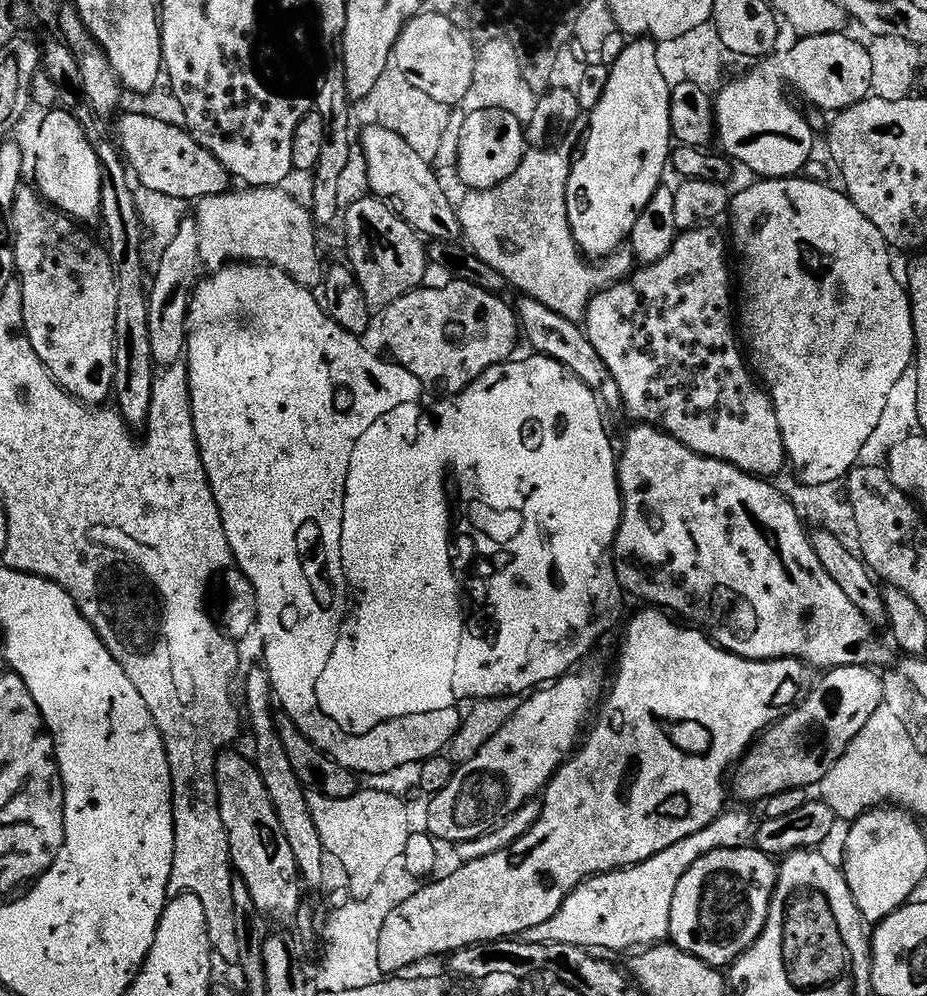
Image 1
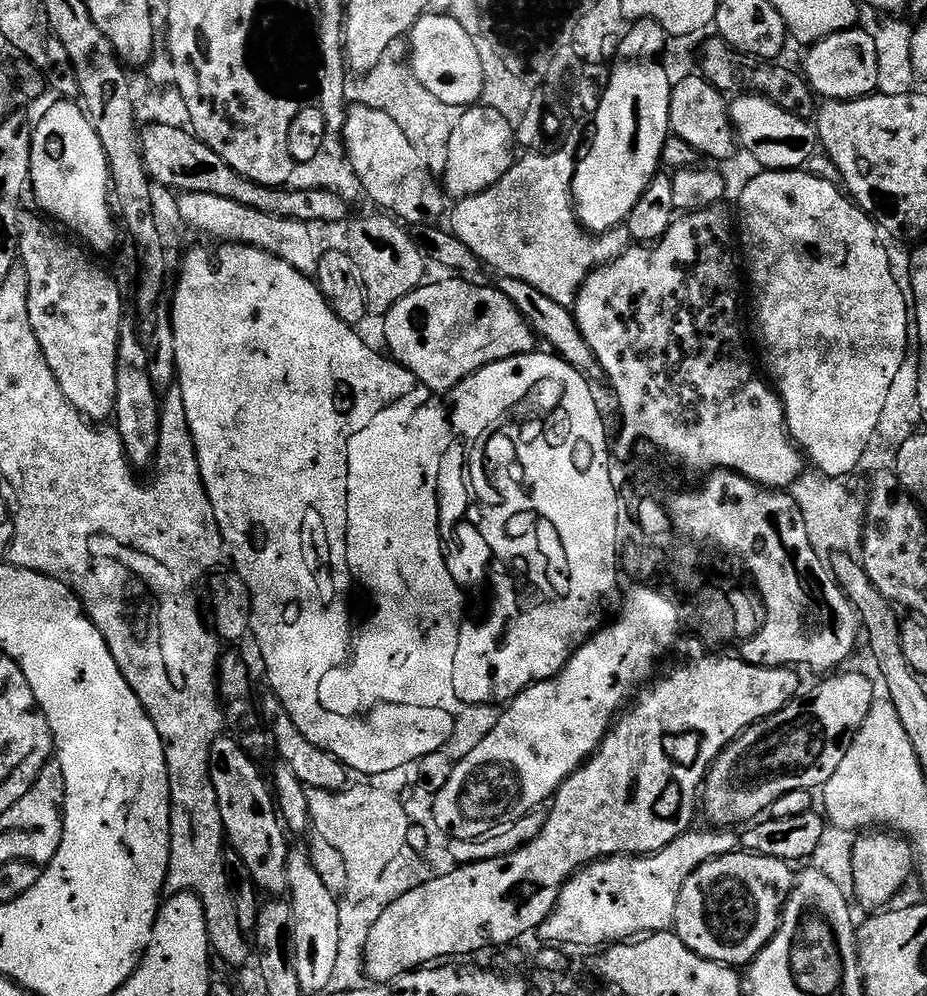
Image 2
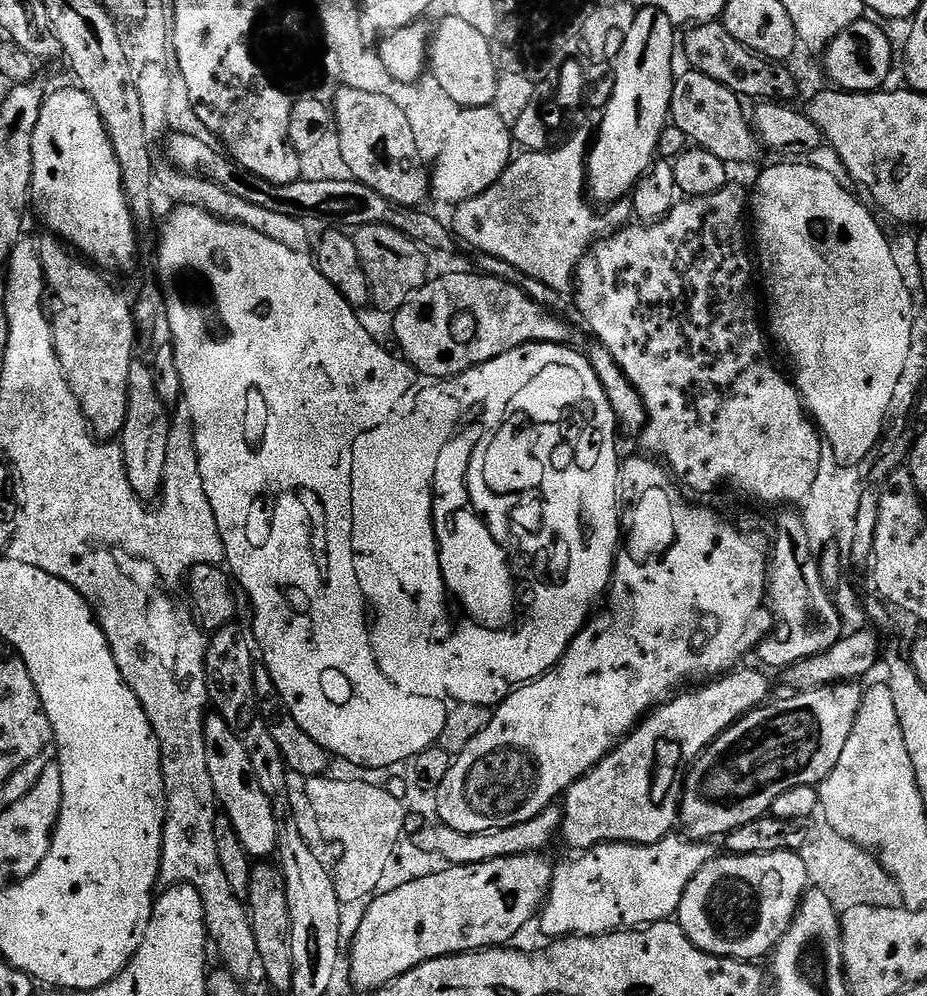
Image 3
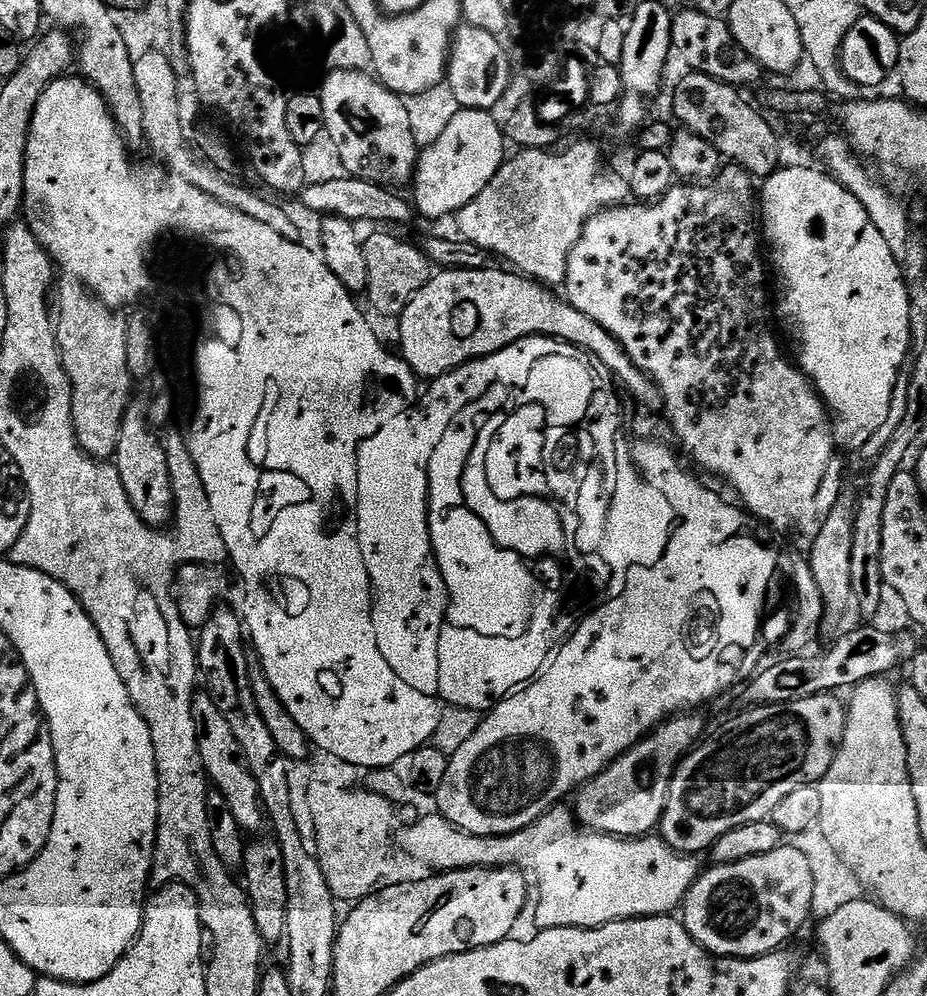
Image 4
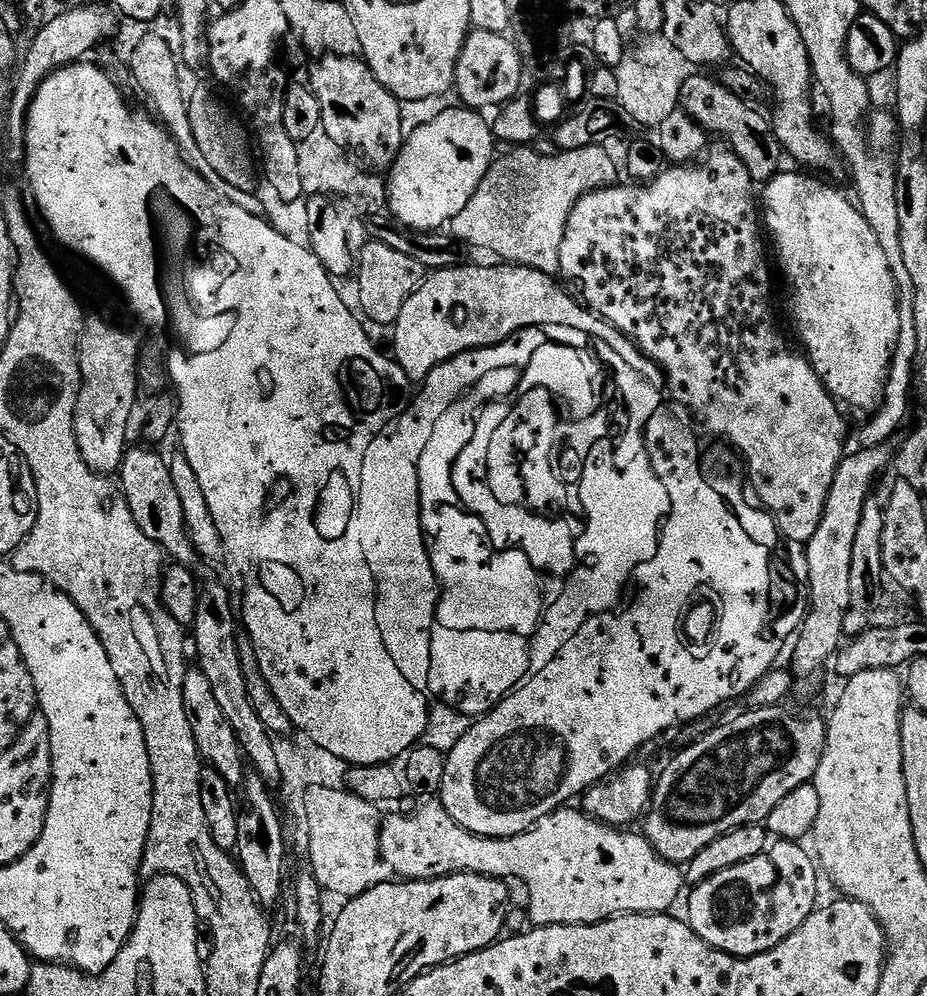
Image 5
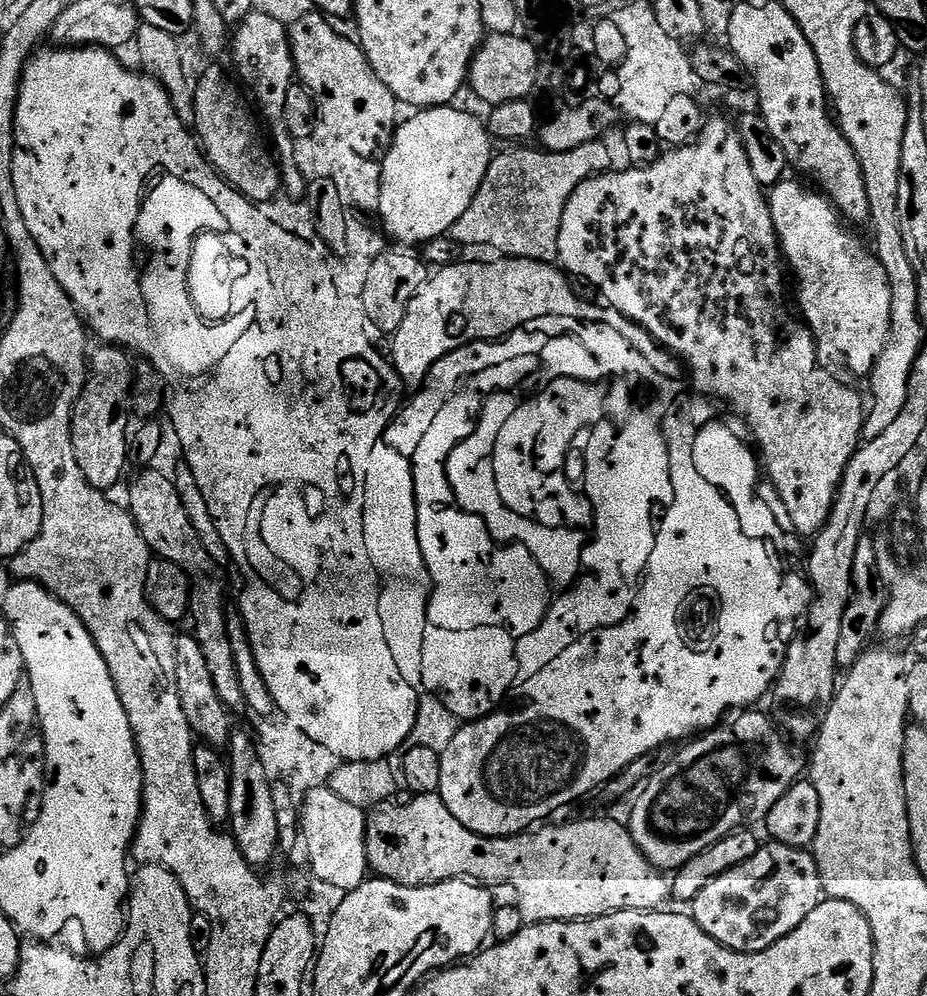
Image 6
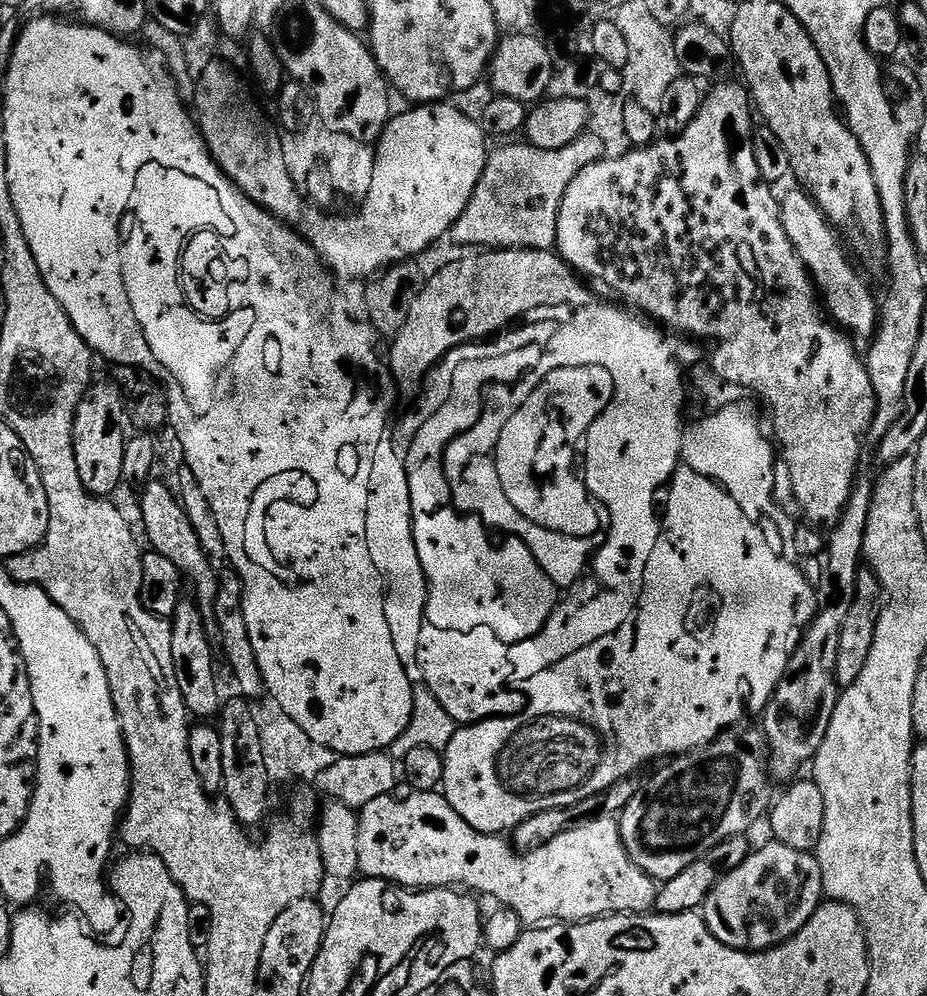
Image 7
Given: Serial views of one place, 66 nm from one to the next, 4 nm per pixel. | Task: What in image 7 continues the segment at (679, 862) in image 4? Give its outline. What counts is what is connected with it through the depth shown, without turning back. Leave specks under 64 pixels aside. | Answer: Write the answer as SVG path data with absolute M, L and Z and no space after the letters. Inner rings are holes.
M413 791L405 800L395 798L392 794L375 798L359 809L357 862L365 877L386 880L409 890L455 889L459 886L473 893L481 892L484 896L501 900L499 903L518 914L524 926L540 926L545 922L583 922L609 914L644 914L655 905L657 881L634 866L620 837L619 823L613 817L587 820L550 838L550 842L538 850L518 852L503 835L474 830L474 826L467 824L439 791Z

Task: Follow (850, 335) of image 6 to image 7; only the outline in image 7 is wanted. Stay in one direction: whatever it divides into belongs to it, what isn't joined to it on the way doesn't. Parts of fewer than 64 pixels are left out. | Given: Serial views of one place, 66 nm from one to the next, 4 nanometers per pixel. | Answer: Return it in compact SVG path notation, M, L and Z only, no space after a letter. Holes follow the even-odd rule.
M803 190L795 191L780 204L780 221L790 242L795 246L801 262L808 267L808 275L822 297L827 315L857 341L871 341L878 327L878 296L876 300L871 286L859 276L861 273L857 265L850 259L840 237L824 219L812 197Z

